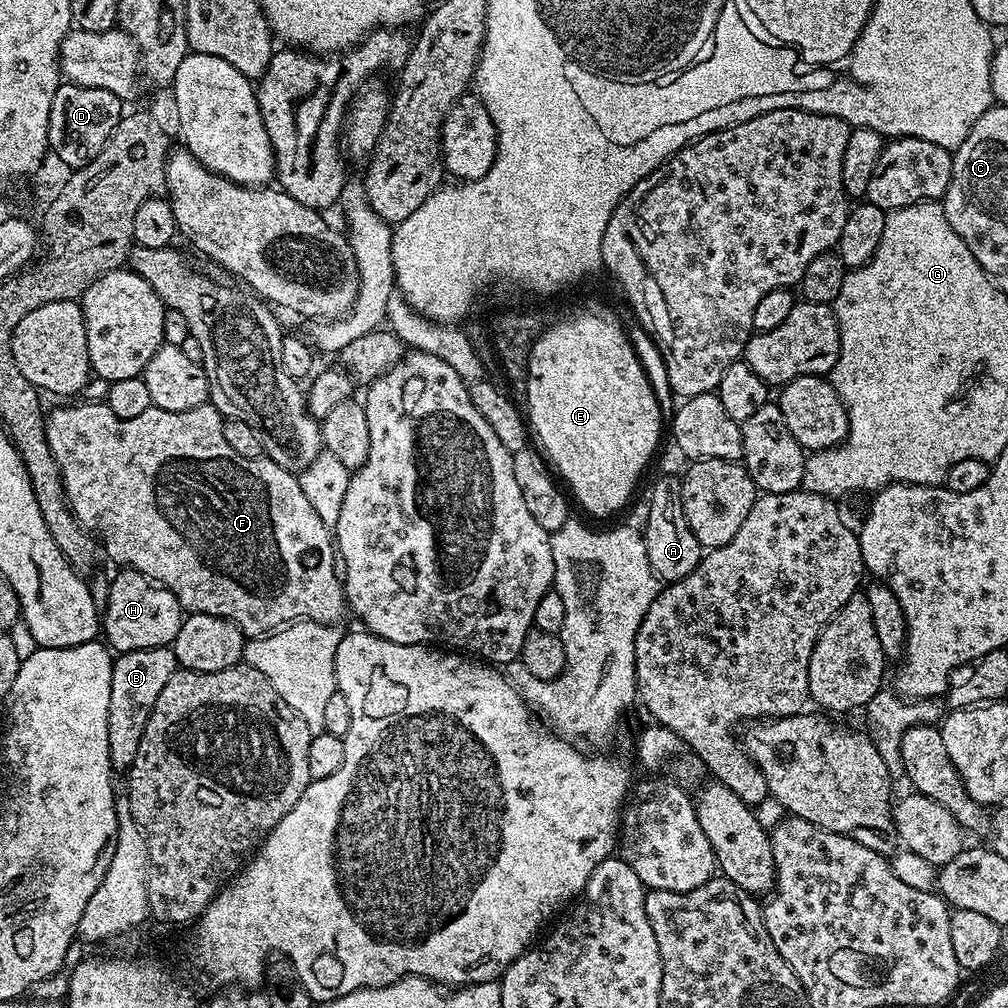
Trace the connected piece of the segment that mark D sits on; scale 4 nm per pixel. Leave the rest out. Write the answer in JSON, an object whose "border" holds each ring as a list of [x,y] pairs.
{"border":[[[61,83],[50,106],[48,146],[51,155],[57,156],[68,170],[85,168],[106,146],[110,134],[118,126],[122,115],[122,102],[110,90]]]}

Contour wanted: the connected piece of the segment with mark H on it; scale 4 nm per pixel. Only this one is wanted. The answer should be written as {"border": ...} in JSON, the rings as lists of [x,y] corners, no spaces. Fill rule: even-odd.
{"border":[[[124,568],[113,578],[108,601],[102,604],[102,636],[117,653],[167,648],[175,645],[181,619],[180,603],[169,588],[149,580],[141,572]]]}

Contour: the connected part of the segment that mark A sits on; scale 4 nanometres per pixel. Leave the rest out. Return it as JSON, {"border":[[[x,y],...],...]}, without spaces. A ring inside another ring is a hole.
{"border":[[[664,476],[652,488],[652,501],[648,504],[648,525],[643,525],[646,558],[661,581],[671,582],[686,578],[700,564],[702,549],[694,530],[688,528],[680,493],[681,481]]]}

